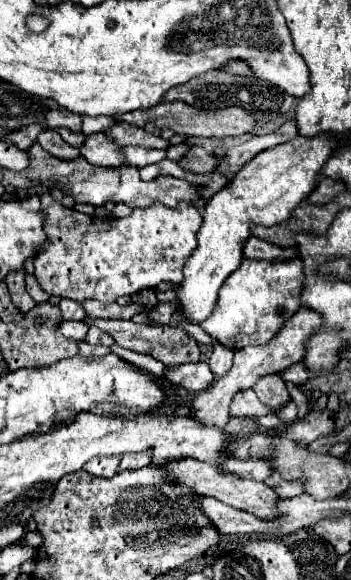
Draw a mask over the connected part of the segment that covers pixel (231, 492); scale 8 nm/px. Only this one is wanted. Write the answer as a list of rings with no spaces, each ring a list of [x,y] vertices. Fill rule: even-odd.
[[[178,461],[176,465],[164,465],[164,467],[170,471],[170,475],[176,481],[180,481],[182,485],[192,485],[192,489],[196,489],[200,495],[214,497],[234,509],[244,509],[260,519],[280,517],[280,511],[276,509],[280,497],[266,483],[258,483],[242,477],[228,477],[228,473],[220,473],[220,465],[208,465],[204,461]]]

